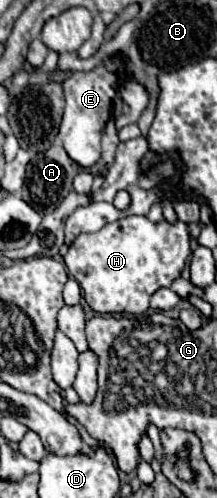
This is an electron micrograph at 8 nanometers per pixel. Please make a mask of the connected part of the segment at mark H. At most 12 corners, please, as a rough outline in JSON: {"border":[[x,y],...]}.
{"border":[[128,216],[64,256],[94,312],[140,316],[190,256],[184,222]]}

